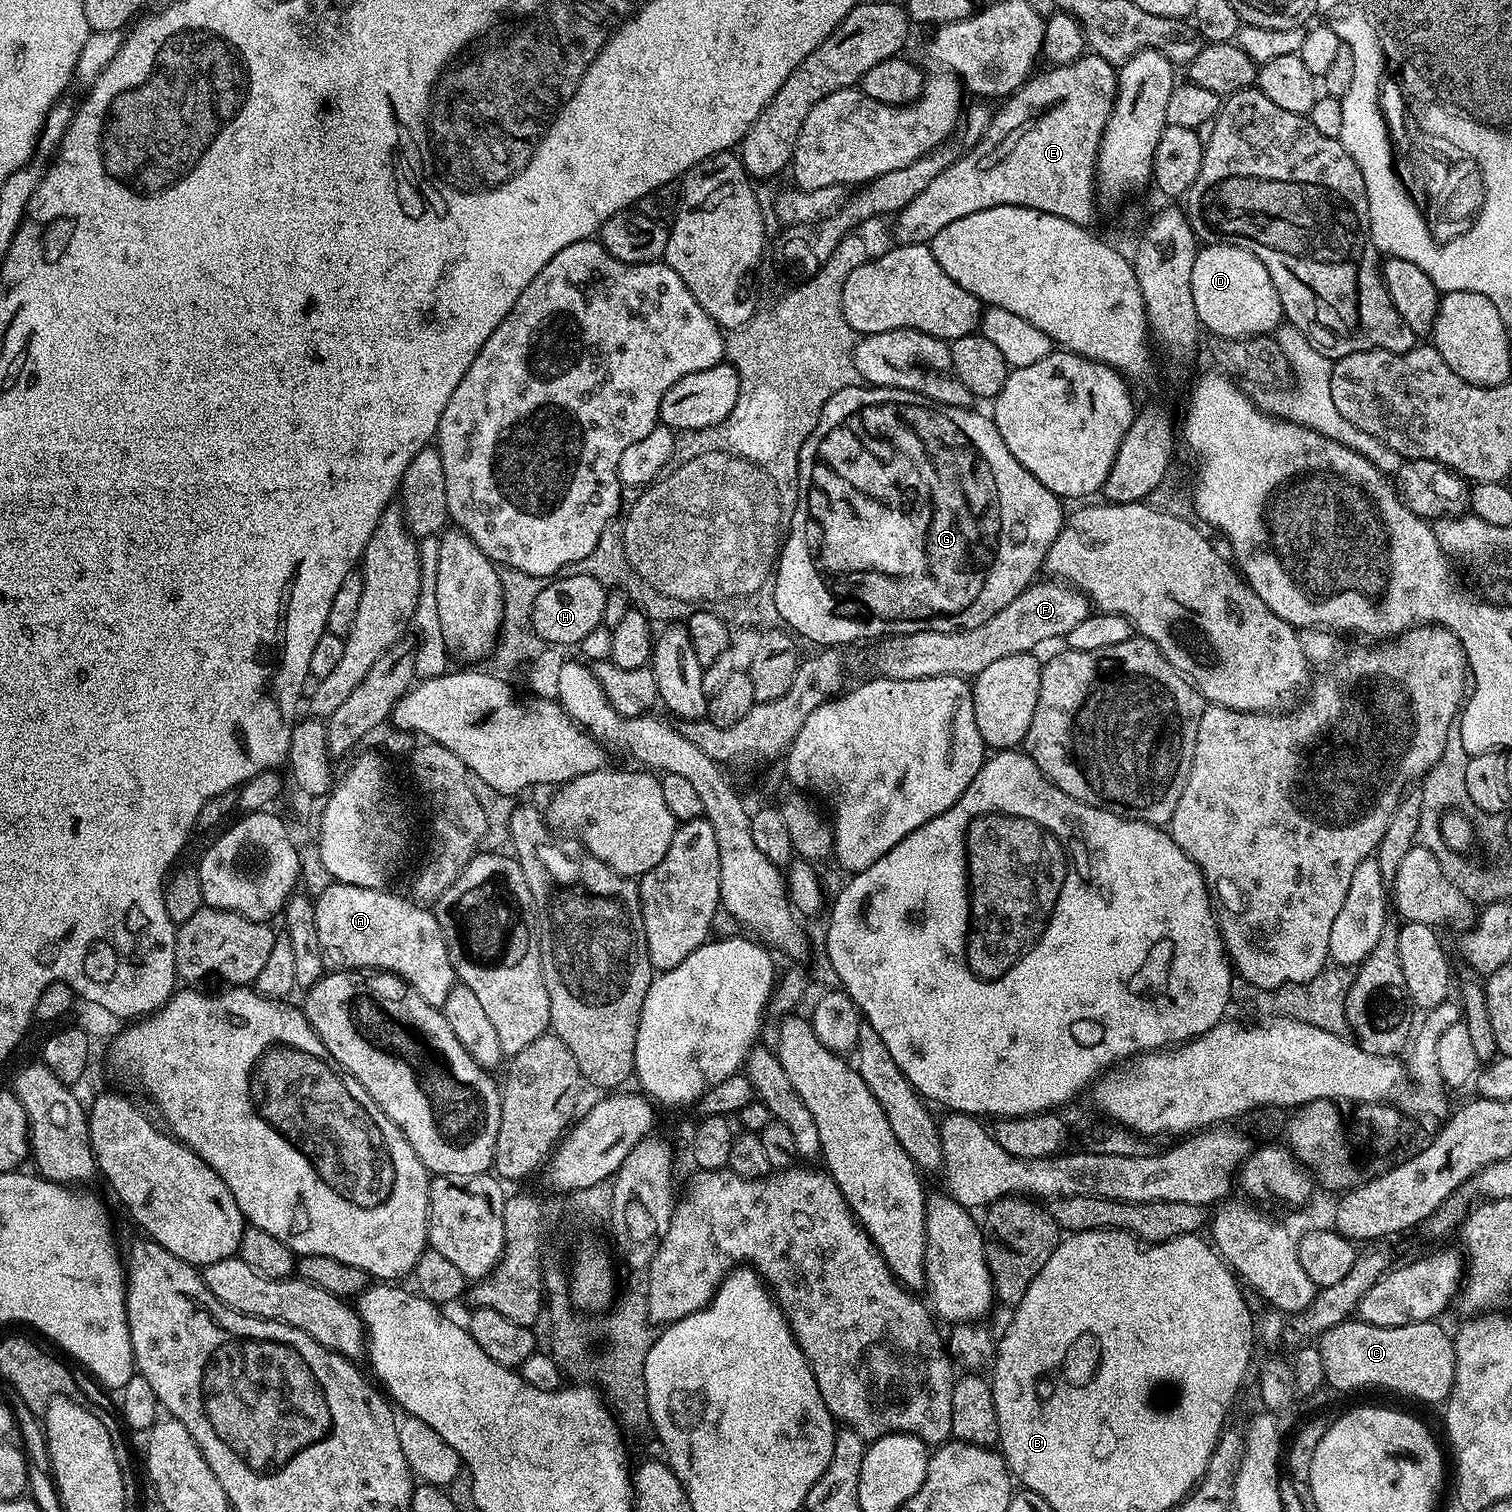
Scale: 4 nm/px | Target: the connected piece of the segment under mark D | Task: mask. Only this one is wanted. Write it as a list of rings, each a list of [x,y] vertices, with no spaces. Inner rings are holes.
[[[1205,243],[1194,258],[1192,293],[1194,310],[1198,314],[1201,325],[1205,329],[1209,328],[1216,338],[1247,340],[1253,336],[1268,336],[1275,333],[1284,320],[1278,290],[1274,290],[1274,282],[1270,282],[1270,274],[1266,266],[1262,266],[1262,262],[1254,254],[1250,254],[1250,250],[1242,250],[1242,246]]]

